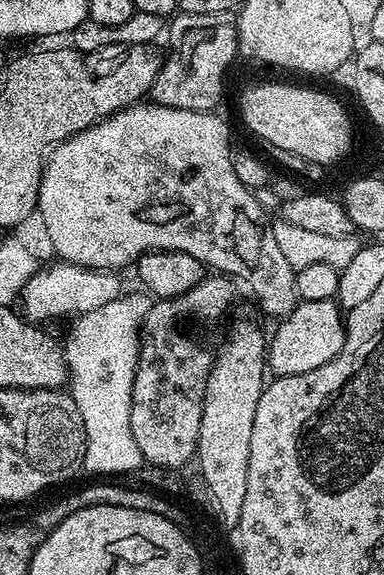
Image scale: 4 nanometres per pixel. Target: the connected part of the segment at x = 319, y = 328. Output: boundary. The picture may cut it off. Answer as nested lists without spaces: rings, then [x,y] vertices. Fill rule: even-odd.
[[[299,301],[291,314],[277,323],[268,338],[268,370],[271,375],[283,378],[300,372],[312,372],[320,364],[328,364],[344,348],[346,323],[337,301]]]

